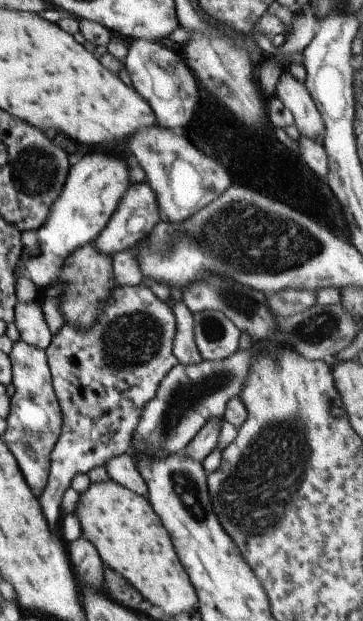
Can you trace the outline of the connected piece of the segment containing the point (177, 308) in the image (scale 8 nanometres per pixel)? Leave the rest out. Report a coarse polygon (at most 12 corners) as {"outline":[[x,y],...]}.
{"outline":[[168,302],[174,316],[172,355],[180,365],[202,361],[195,346],[192,313]]}

